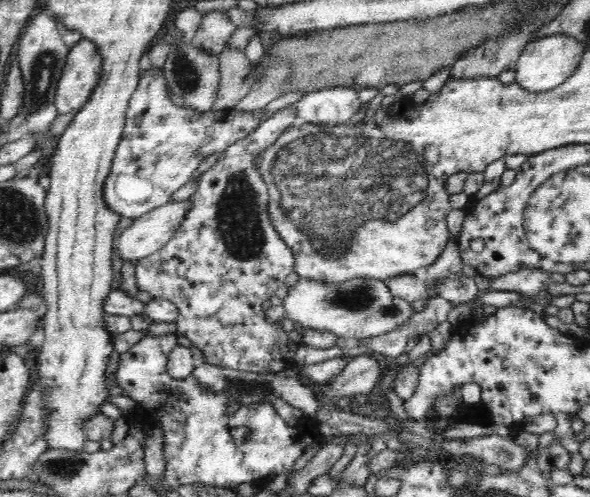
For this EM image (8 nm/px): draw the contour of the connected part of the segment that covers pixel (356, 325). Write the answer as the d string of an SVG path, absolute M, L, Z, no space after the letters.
M301 278L289 289L284 299L286 317L307 329L331 331L348 341L377 337L407 324L415 314L413 305L394 297L386 282L372 278L356 278L341 284L324 285Z

